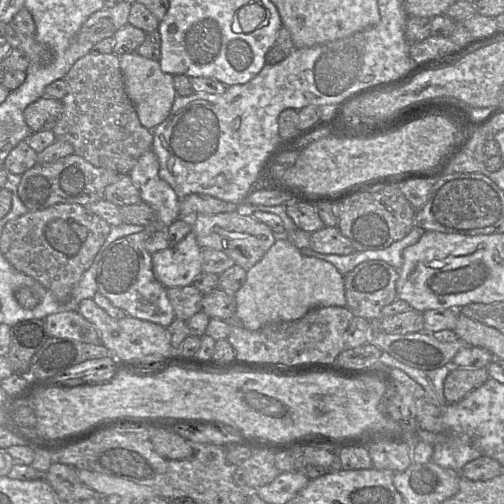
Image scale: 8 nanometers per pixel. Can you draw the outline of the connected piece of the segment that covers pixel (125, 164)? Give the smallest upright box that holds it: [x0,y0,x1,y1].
[53,52,153,175]

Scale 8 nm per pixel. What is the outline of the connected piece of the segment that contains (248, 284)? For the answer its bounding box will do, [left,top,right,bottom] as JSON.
[234,236,346,330]

